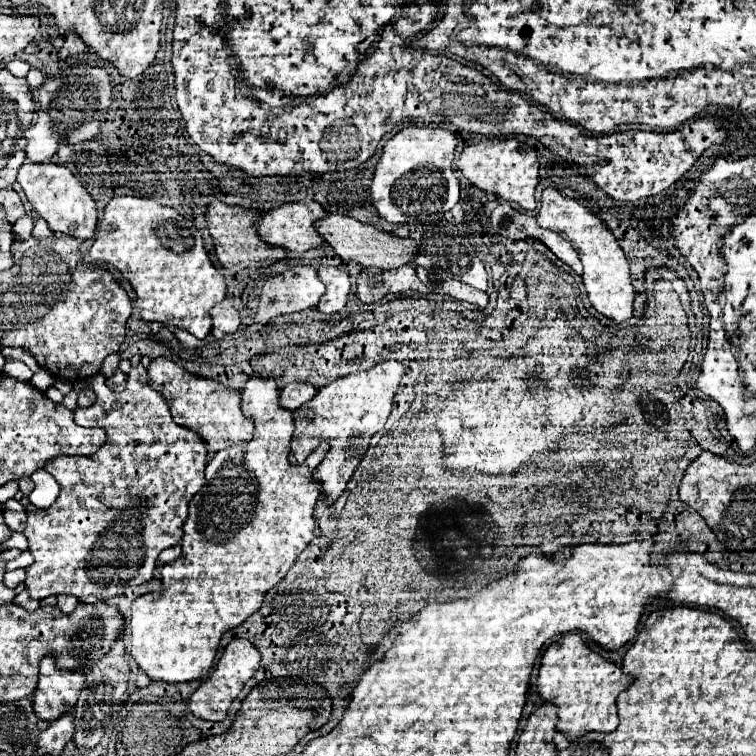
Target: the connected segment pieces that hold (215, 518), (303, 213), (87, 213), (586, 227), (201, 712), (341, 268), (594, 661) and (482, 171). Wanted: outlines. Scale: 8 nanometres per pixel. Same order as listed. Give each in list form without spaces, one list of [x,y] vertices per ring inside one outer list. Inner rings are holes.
[[[250,377],[242,391],[242,409],[254,419],[254,437],[222,449],[210,459],[206,465],[206,485],[190,501],[190,515],[180,541],[180,559],[162,567],[160,595],[142,595],[132,603],[128,623],[130,655],[150,679],[184,683],[206,677],[222,633],[244,623],[246,617],[260,609],[266,591],[286,575],[314,535],[316,521],[312,513],[320,497],[320,485],[312,475],[324,459],[328,443],[322,441],[300,465],[288,461],[294,417],[290,409],[280,405],[280,389],[274,377]]]
[[[304,199],[304,201],[296,201],[296,203],[284,203],[280,207],[270,209],[268,213],[262,213],[262,217],[256,221],[254,229],[262,237],[262,241],[266,241],[270,245],[278,245],[278,247],[284,247],[288,251],[304,253],[312,247],[318,247],[324,241],[322,235],[314,227],[314,221],[320,219],[322,215],[324,215],[322,205],[318,205],[312,199]]]
[[[24,163],[18,171],[18,183],[26,191],[28,201],[34,211],[50,225],[52,231],[66,233],[76,239],[92,239],[98,223],[98,211],[92,195],[84,189],[84,185],[72,175],[66,165],[56,163]]]
[[[548,187],[542,193],[538,225],[544,229],[558,231],[560,235],[564,235],[566,241],[570,241],[574,245],[574,249],[578,251],[582,265],[584,265],[582,281],[584,281],[584,287],[588,291],[588,297],[590,297],[590,303],[594,305],[594,309],[618,323],[624,323],[626,319],[630,319],[632,303],[634,303],[634,287],[632,287],[632,279],[630,279],[628,261],[626,261],[624,251],[620,249],[618,241],[614,239],[612,231],[578,199],[570,199],[554,187]]]
[[[232,639],[226,649],[222,651],[220,661],[216,663],[212,675],[200,683],[200,687],[192,693],[188,699],[190,711],[206,721],[222,721],[226,717],[226,711],[230,709],[232,701],[238,697],[244,683],[254,675],[254,671],[260,667],[260,653],[248,639]]]
[[[338,265],[338,267],[320,267],[318,269],[318,277],[326,283],[328,291],[326,295],[320,299],[318,303],[318,311],[332,315],[344,309],[344,305],[348,303],[350,297],[350,275],[346,271],[346,265]]]
[[[566,633],[554,641],[540,659],[538,693],[558,705],[558,731],[568,739],[578,739],[590,731],[614,731],[618,727],[616,697],[632,685],[632,677],[618,665],[596,653],[580,633]]]
[[[514,137],[484,139],[462,151],[462,155],[458,159],[458,169],[478,189],[482,189],[486,193],[494,193],[496,197],[500,197],[504,201],[514,201],[526,211],[534,211],[534,207],[536,207],[534,189],[540,181],[540,175],[538,175],[540,165],[538,165],[536,153],[530,145],[526,145]]]

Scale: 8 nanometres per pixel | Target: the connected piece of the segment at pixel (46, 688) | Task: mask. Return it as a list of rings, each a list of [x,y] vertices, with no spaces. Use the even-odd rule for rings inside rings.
[[[54,655],[42,657],[38,687],[32,695],[34,711],[44,721],[56,719],[58,715],[70,711],[78,701],[80,689],[86,685],[82,673],[60,669],[54,661]]]

